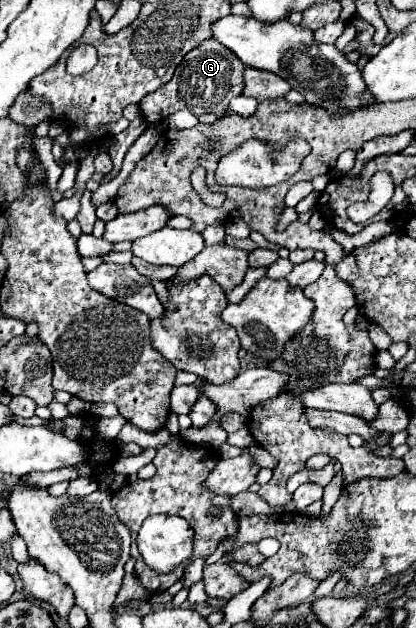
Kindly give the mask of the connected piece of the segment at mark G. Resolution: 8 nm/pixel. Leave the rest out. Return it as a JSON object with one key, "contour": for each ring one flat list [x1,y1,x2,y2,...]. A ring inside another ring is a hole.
{"contour":[[207,39,185,55,169,83,139,101,143,117,147,123,159,123,179,109,189,109,197,117,203,113,221,115,229,107,229,101,243,93,243,71,245,65,241,63,241,59,237,59,233,51,229,51,215,39]]}

